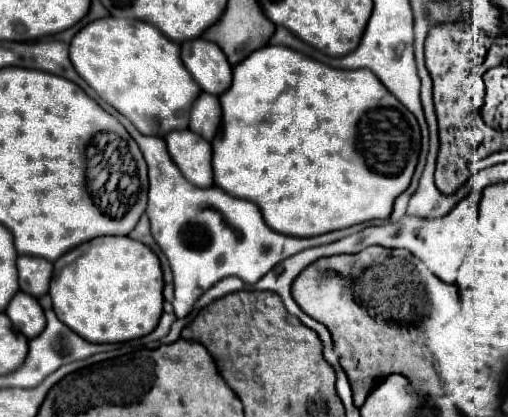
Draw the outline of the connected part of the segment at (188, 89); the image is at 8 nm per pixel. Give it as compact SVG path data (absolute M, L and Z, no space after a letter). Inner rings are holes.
M100 18L86 24L70 42L70 60L76 72L98 92L102 100L124 114L144 136L166 136L172 130L188 128L188 110L200 94L194 78L180 62L180 44L168 40L156 26L148 22L128 22L128 18Z

